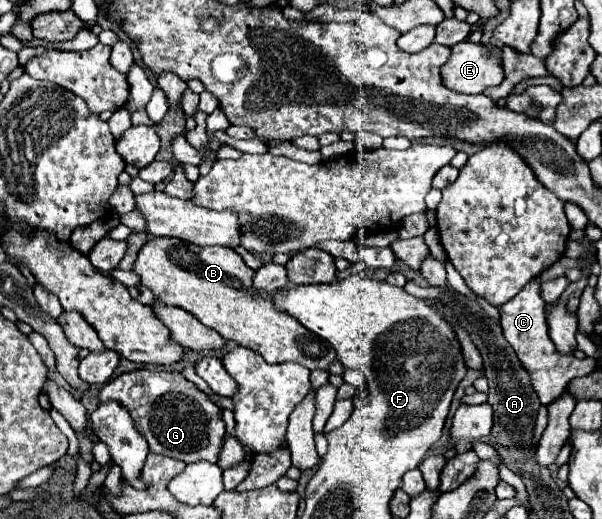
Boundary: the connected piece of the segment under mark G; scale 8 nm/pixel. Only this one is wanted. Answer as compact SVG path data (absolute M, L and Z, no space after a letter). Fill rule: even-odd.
M147 369L123 373L101 389L99 399L101 401L115 399L129 409L135 427L147 439L151 453L173 457L185 463L195 463L201 459L209 463L217 463L225 437L225 423L221 419L221 409L215 403L211 403L209 397L205 397L205 393L201 393L181 373L147 371ZM133 385L145 387L145 399L143 399L145 403L141 401L141 419L139 419L139 403L129 395Z

